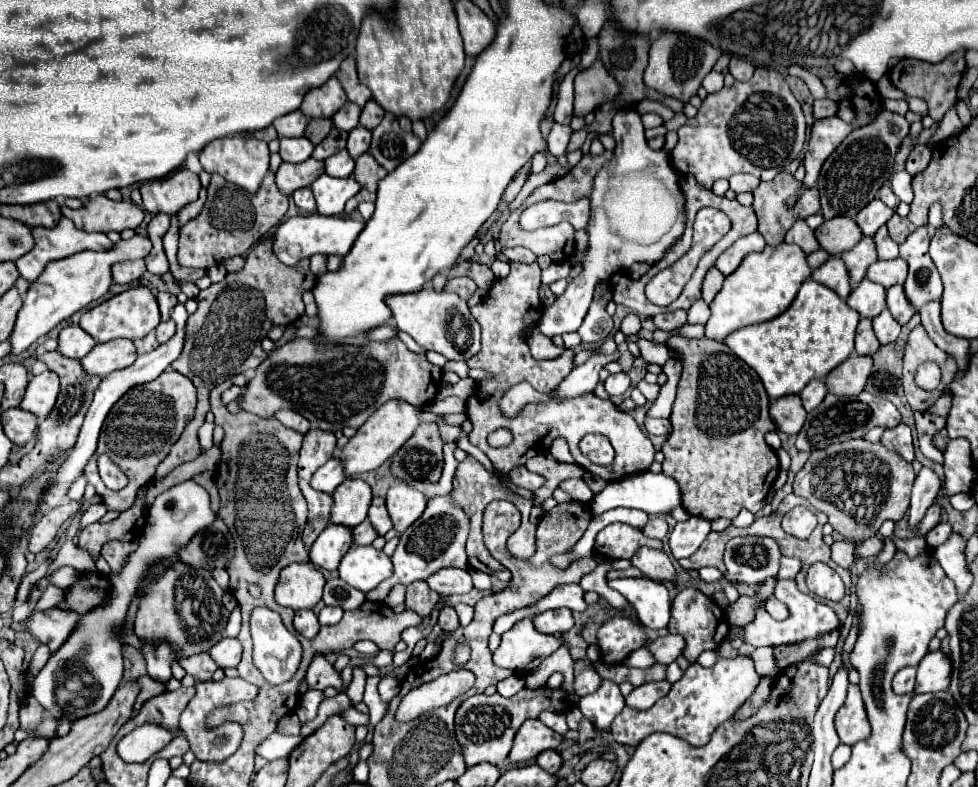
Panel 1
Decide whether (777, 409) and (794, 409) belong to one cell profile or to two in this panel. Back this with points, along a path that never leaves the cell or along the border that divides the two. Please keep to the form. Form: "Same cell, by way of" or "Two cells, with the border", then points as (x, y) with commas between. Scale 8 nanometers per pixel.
Same cell, by way of (786, 405)

